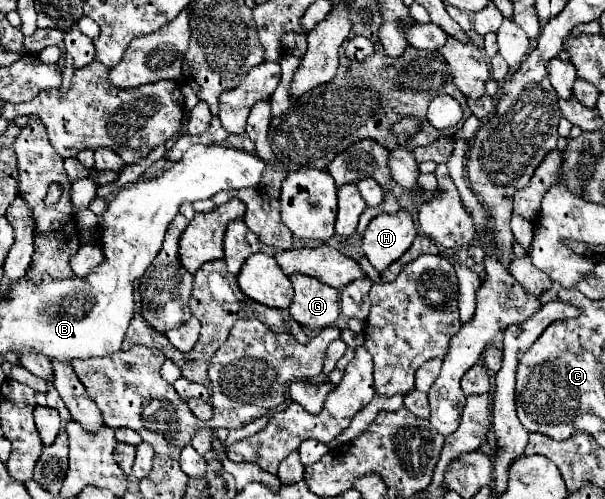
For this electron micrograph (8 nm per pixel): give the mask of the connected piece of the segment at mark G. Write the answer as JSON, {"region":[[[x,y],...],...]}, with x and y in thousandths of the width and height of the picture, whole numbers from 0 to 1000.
{"region":[[[483,547],[479,563],[486,571],[486,599],[476,623],[496,651],[532,659],[555,647],[562,615],[559,583],[552,575],[496,547]]]}

